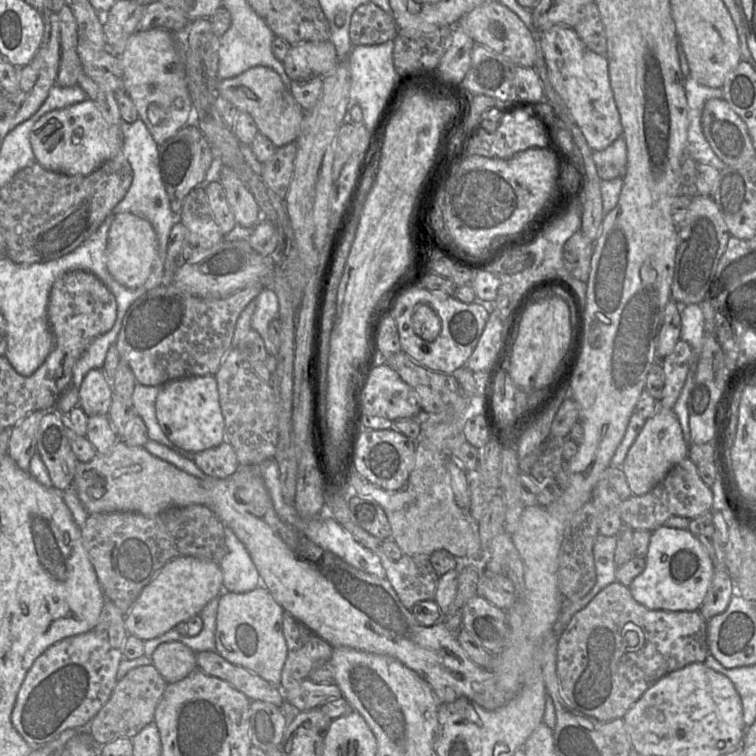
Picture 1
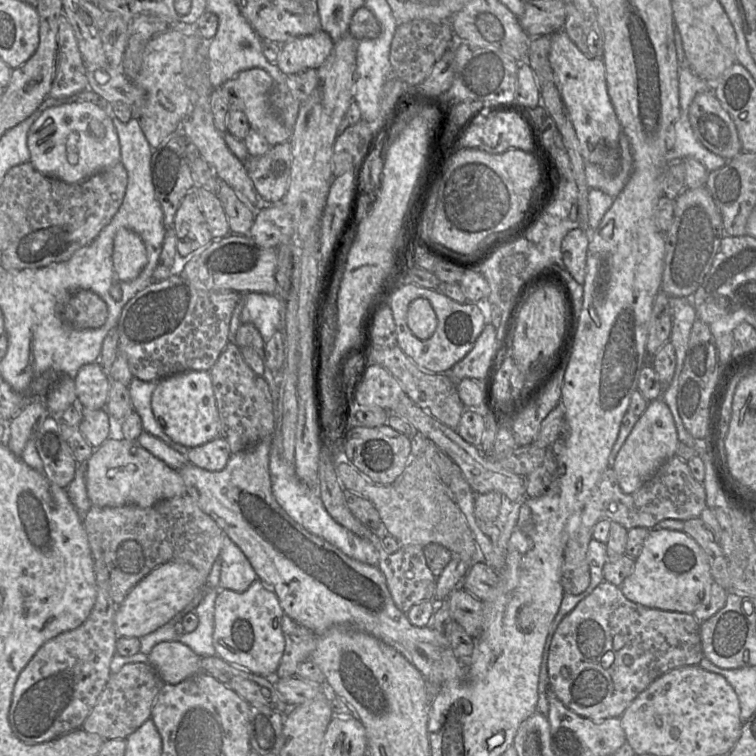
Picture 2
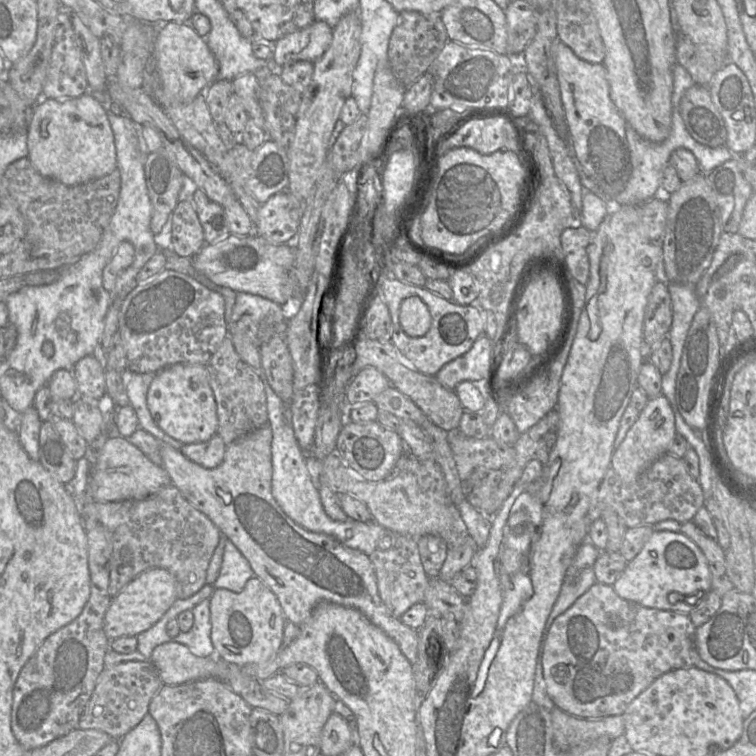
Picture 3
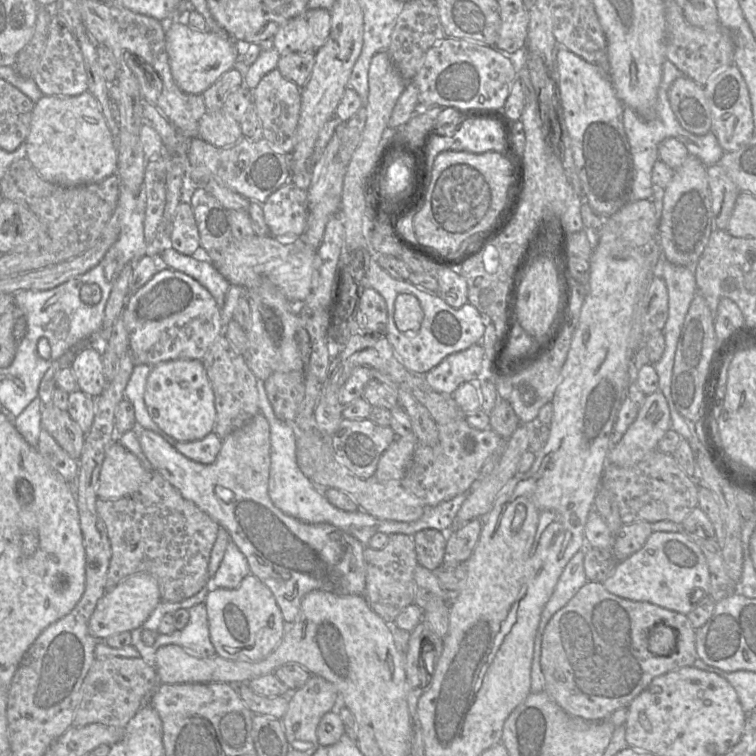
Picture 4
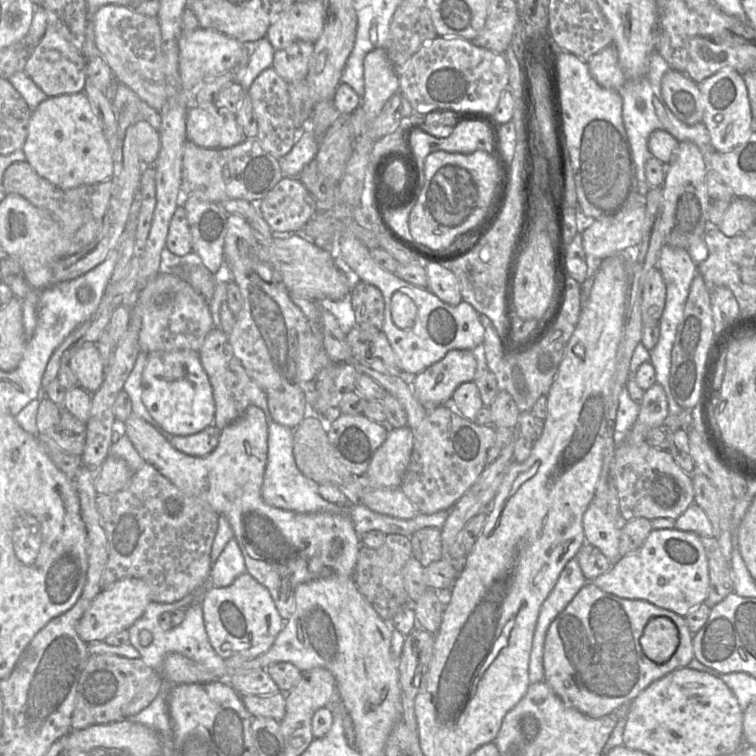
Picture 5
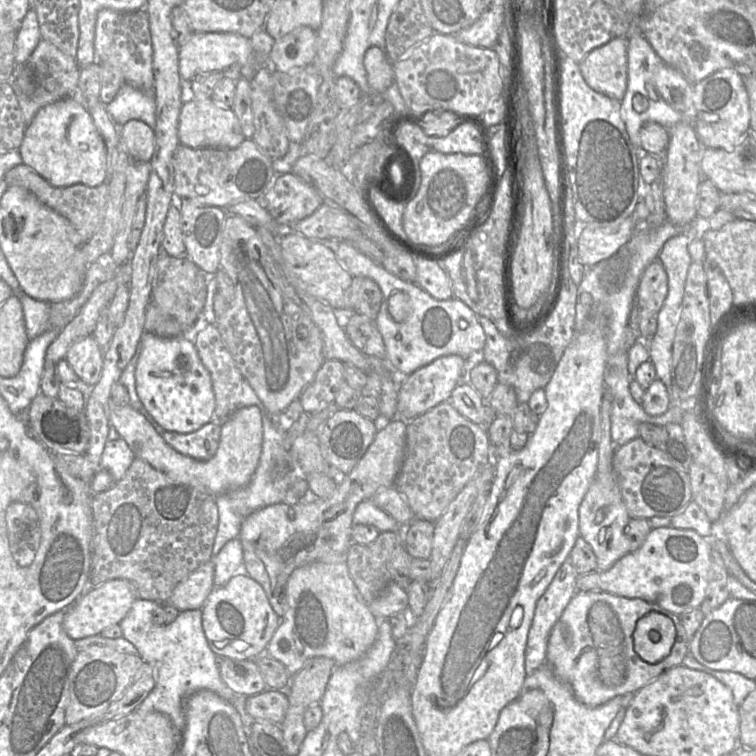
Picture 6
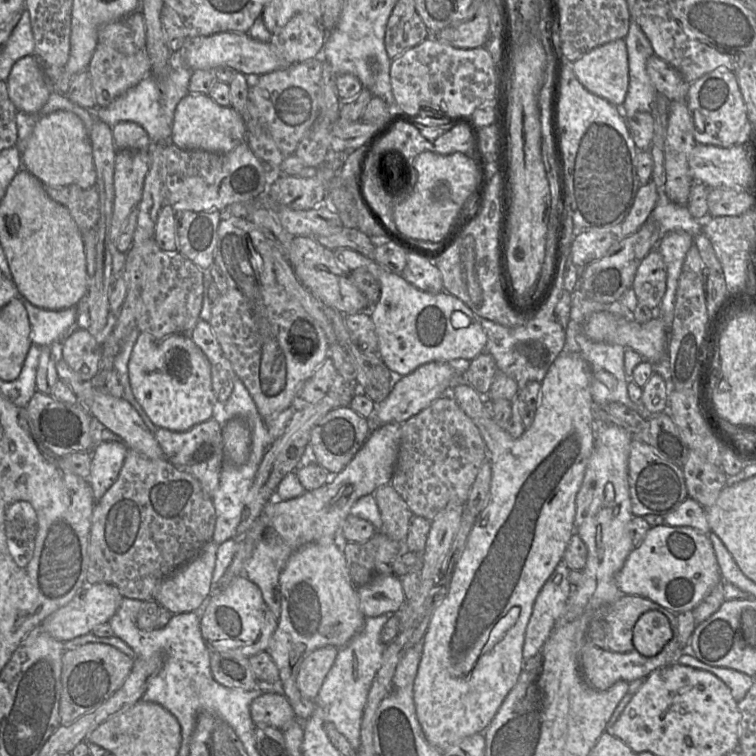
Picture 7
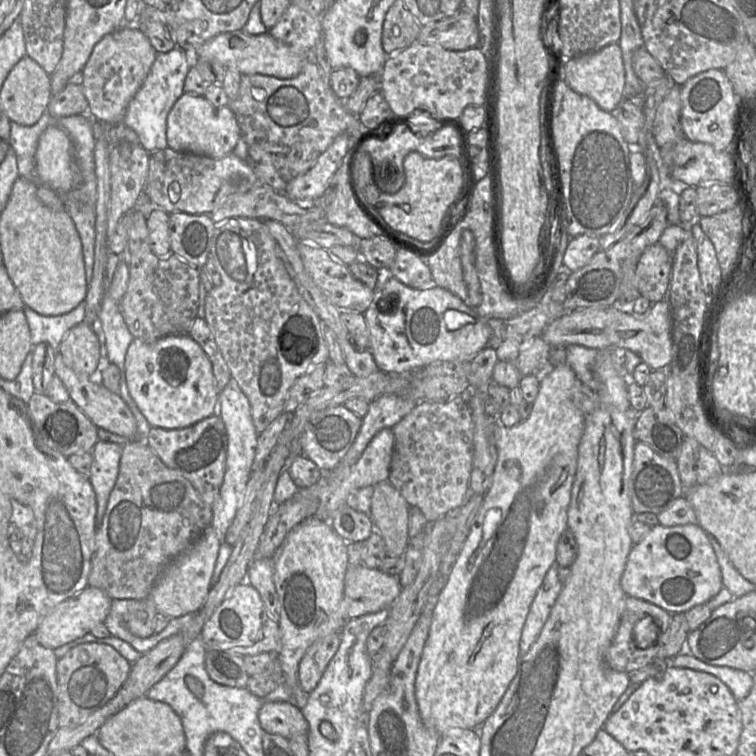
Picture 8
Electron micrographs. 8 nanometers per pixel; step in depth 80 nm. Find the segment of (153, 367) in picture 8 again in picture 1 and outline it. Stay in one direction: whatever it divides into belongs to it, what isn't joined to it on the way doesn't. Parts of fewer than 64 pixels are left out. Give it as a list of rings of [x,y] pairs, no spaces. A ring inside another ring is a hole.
[[[214,375],[184,377],[167,382],[157,395],[155,411],[160,427],[179,448],[198,453],[225,441],[224,418]]]

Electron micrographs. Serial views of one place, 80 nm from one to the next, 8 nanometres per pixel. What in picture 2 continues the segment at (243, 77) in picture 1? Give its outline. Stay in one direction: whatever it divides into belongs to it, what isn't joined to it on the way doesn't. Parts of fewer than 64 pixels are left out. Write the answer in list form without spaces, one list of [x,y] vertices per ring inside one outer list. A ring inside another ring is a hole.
[[[251,68],[236,74],[221,86],[230,107],[242,109],[251,128],[264,136],[271,146],[289,141],[292,135],[292,128],[287,128],[272,112],[269,93],[273,84],[274,80],[267,71],[261,68]]]

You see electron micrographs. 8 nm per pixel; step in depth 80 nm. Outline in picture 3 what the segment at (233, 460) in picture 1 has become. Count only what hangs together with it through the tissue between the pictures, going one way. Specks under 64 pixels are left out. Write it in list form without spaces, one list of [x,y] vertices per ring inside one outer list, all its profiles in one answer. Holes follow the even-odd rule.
[[[215,434],[205,442],[184,444],[179,451],[191,461],[207,469],[218,467],[224,458],[226,444]]]

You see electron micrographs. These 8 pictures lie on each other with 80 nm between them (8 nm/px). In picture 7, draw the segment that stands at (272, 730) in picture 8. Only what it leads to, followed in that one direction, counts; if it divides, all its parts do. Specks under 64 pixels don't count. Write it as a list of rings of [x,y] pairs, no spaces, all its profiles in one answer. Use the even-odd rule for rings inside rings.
[[[264,691],[252,701],[250,713],[257,726],[271,726],[281,731],[297,719],[288,699],[280,691]]]

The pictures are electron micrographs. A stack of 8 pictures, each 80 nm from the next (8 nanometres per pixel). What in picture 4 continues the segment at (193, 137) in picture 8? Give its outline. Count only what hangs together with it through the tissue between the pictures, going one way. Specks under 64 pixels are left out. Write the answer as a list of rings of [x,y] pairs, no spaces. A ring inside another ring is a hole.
[[[225,111],[206,112],[200,119],[198,137],[213,146],[234,146],[242,136],[240,124]]]

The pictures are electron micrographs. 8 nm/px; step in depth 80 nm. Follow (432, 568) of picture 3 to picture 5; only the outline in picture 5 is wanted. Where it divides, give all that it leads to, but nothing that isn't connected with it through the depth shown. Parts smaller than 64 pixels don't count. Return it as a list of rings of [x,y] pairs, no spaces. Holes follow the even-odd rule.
[[[424,527],[410,536],[412,552],[423,567],[443,557],[441,530],[435,527]]]

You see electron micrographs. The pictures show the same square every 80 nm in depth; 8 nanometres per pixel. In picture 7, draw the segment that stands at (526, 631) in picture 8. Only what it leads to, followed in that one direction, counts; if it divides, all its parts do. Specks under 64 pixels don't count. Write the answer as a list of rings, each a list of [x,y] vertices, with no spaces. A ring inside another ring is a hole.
[[[561,561],[553,571],[550,578],[541,588],[534,602],[532,614],[528,622],[525,639],[523,644],[523,659],[529,660],[535,656],[542,648],[552,630],[554,629],[558,619],[564,613],[568,598],[572,592],[572,587],[568,580],[570,569],[564,561]]]

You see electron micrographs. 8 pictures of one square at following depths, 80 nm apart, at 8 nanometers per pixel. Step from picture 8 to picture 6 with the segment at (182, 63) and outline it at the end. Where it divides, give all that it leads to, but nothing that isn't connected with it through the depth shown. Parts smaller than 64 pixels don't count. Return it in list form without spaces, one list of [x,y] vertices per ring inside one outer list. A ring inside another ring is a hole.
[[[124,84],[106,110],[114,123],[124,125],[130,120],[140,120],[155,130],[156,100],[153,93]]]

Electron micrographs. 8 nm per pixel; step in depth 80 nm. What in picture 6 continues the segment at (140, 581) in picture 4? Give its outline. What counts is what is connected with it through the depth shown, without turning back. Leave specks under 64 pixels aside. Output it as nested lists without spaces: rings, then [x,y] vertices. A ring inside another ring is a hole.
[[[113,579],[99,586],[87,588],[67,610],[62,622],[65,633],[72,640],[99,635],[104,629],[119,625],[137,599],[135,589],[126,579]]]

